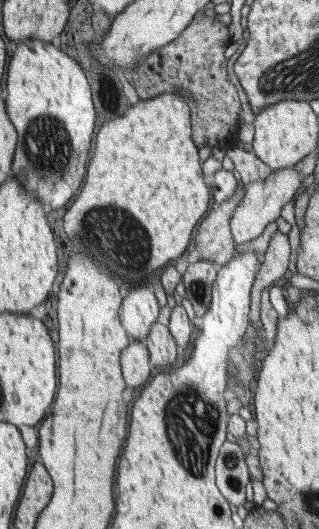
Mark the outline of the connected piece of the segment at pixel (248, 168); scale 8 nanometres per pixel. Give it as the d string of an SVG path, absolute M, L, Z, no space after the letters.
M241 146L229 147L222 151L221 155L227 155L231 158L244 185L253 183L258 179L267 179L273 172L253 151L247 152Z

